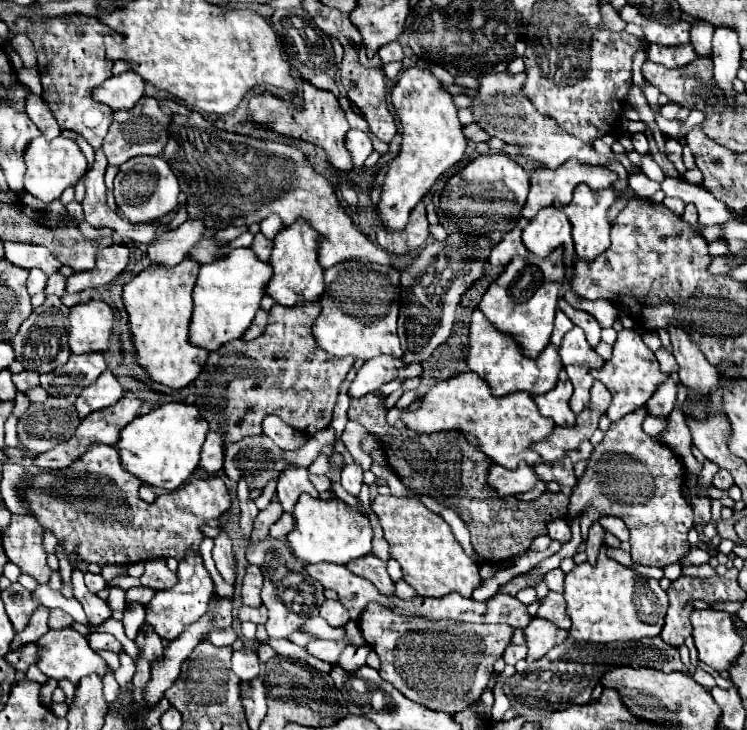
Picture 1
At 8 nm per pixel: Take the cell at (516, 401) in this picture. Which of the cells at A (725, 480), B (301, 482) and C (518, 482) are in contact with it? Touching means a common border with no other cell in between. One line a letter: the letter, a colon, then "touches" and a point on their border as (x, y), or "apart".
A: apart
B: apart
C: touches (512, 469)

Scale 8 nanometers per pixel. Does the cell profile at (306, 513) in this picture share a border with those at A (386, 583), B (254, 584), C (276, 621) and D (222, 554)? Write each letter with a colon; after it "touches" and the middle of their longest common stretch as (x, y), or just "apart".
A: touches (358, 558)
B: apart
C: touches (293, 553)
D: apart

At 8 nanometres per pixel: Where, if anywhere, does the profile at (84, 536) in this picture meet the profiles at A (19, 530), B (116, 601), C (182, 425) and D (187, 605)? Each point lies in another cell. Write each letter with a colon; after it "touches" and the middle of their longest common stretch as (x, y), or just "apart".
A: touches (37, 521)
B: apart
C: touches (178, 486)
D: touches (186, 552)

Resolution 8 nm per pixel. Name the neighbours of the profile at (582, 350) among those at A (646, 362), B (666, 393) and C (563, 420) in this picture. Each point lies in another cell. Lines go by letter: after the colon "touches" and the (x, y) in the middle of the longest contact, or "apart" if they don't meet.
A: touches (591, 374)
B: apart
C: touches (572, 391)

